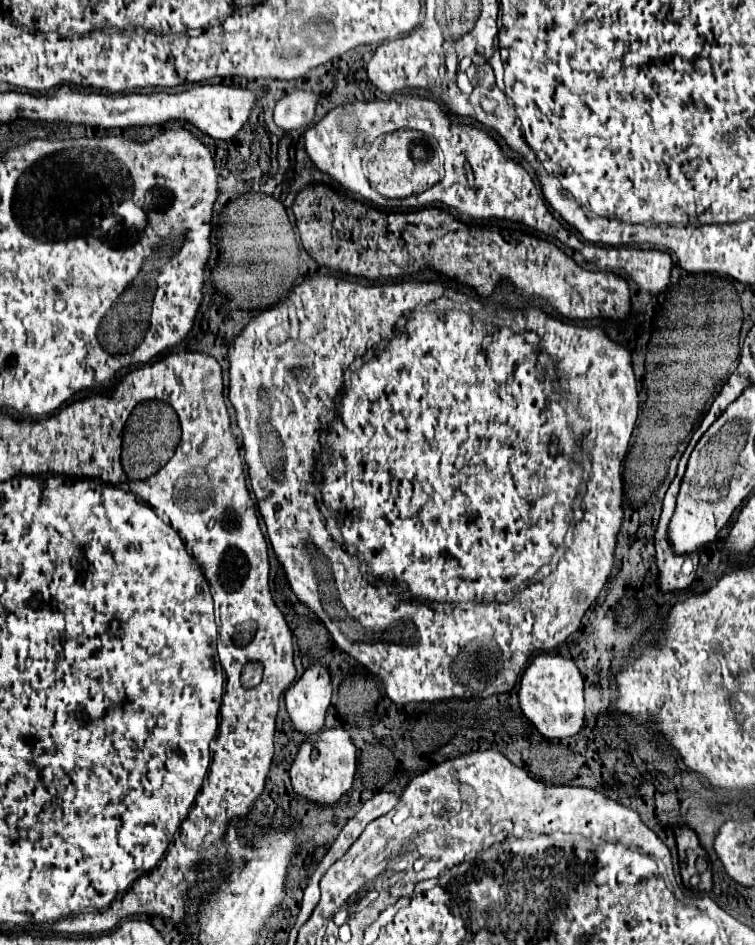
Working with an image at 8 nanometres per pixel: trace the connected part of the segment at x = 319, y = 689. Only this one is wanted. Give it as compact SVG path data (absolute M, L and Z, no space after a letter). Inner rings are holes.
M310 666L300 680L286 692L286 710L300 732L316 732L324 726L324 716L332 698L332 678L326 666Z

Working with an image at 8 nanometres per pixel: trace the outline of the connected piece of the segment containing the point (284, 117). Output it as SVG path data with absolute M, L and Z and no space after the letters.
M296 90L284 96L274 108L274 122L282 130L302 130L312 124L318 96L308 90Z

